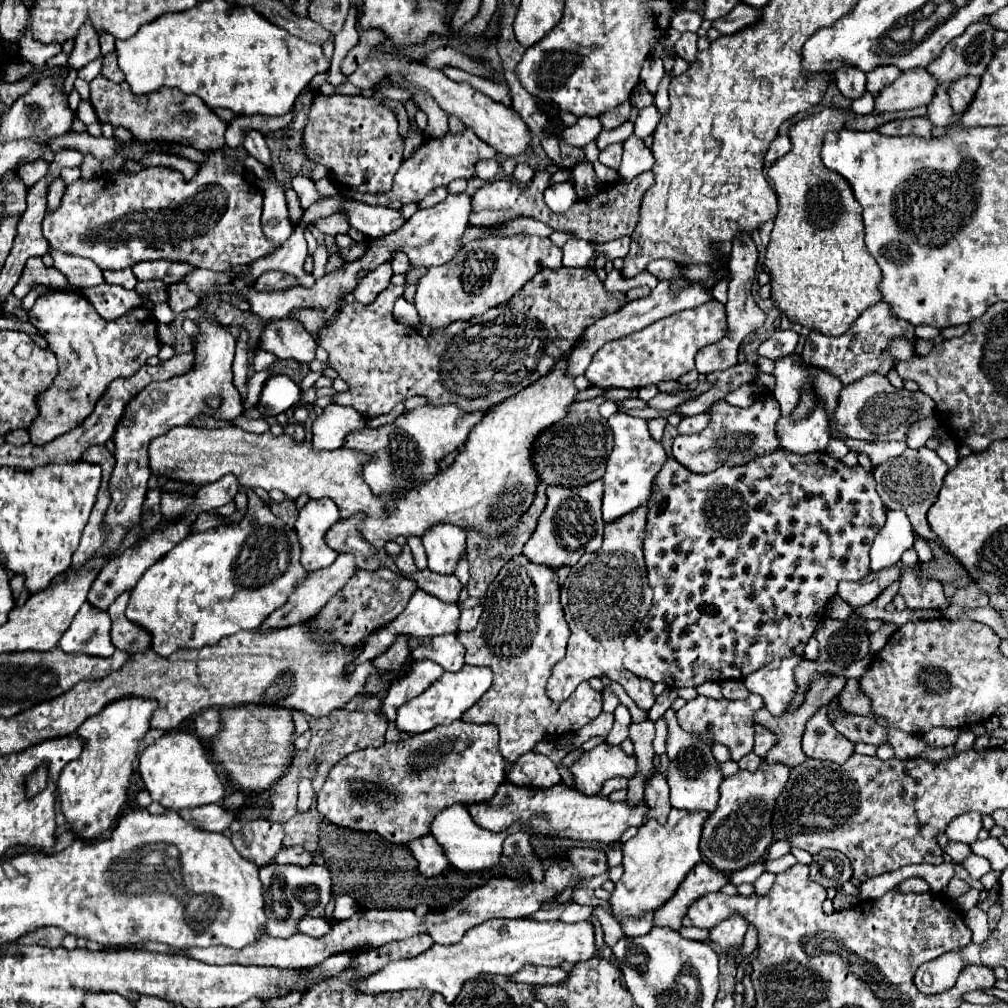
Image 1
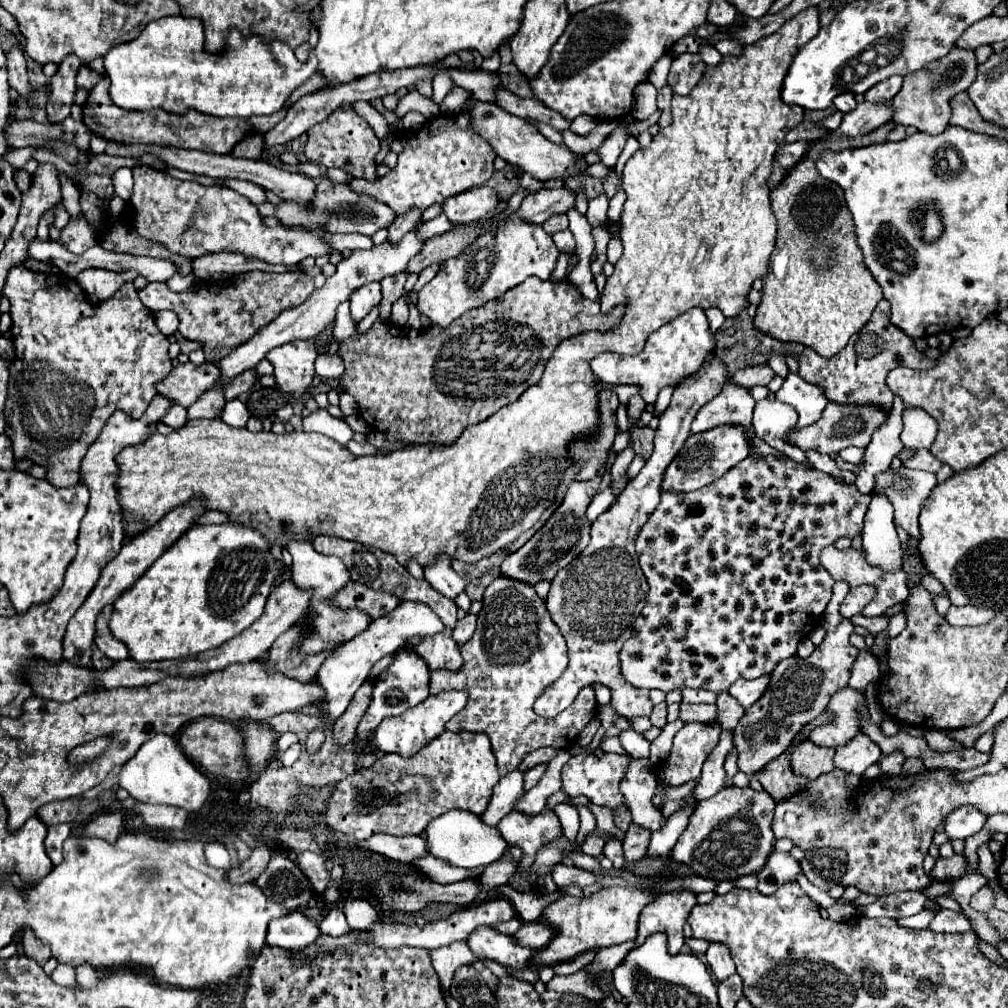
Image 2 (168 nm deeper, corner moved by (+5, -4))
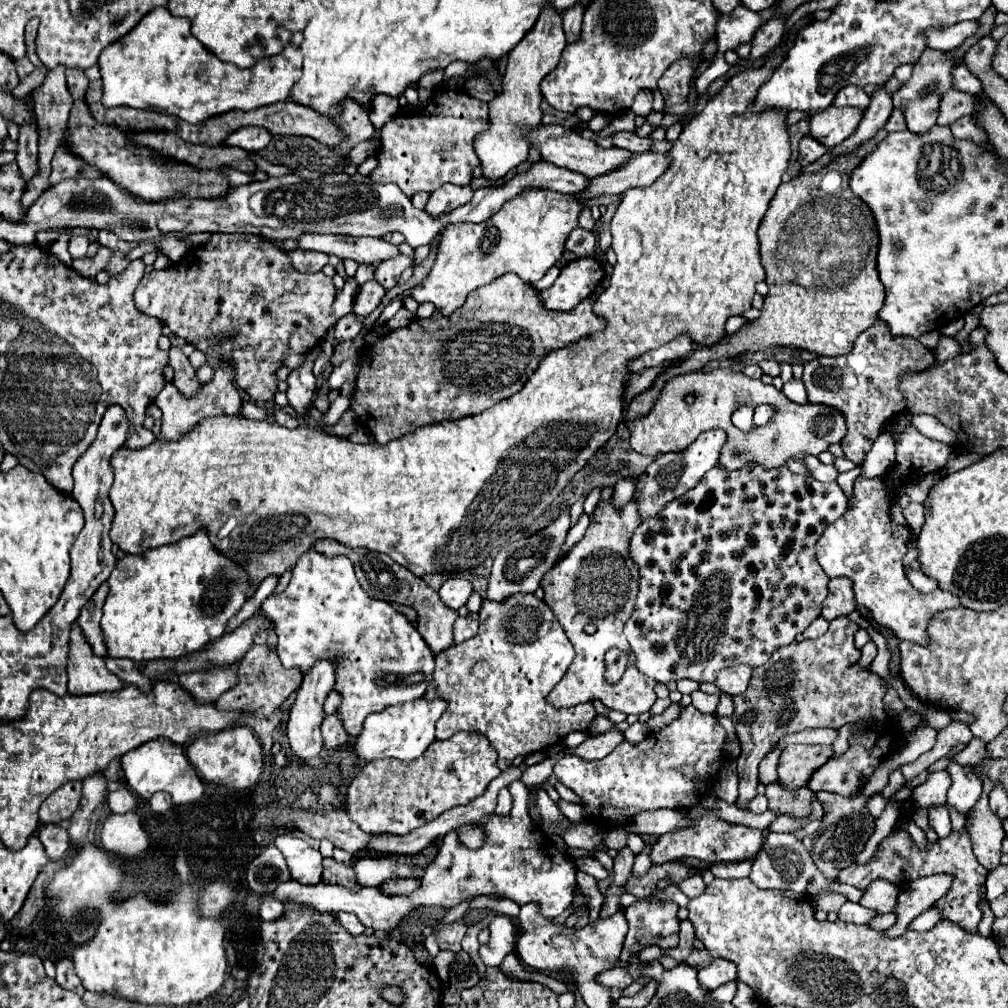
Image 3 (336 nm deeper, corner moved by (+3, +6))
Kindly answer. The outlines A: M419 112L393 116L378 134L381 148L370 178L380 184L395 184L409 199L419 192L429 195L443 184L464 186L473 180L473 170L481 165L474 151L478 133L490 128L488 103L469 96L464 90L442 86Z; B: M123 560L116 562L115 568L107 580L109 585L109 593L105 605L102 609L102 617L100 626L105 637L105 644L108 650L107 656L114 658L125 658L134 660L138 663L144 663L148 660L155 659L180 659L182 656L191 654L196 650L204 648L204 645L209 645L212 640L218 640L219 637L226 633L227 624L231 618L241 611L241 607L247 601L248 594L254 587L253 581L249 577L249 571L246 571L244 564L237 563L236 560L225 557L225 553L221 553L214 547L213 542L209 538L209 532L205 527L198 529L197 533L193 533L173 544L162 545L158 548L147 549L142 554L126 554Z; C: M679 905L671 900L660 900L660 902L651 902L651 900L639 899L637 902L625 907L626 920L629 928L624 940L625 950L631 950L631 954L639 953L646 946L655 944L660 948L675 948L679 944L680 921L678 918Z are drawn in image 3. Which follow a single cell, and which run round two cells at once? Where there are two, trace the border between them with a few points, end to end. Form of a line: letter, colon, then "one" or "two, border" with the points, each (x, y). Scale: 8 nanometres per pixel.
A: one
B: one
C: one

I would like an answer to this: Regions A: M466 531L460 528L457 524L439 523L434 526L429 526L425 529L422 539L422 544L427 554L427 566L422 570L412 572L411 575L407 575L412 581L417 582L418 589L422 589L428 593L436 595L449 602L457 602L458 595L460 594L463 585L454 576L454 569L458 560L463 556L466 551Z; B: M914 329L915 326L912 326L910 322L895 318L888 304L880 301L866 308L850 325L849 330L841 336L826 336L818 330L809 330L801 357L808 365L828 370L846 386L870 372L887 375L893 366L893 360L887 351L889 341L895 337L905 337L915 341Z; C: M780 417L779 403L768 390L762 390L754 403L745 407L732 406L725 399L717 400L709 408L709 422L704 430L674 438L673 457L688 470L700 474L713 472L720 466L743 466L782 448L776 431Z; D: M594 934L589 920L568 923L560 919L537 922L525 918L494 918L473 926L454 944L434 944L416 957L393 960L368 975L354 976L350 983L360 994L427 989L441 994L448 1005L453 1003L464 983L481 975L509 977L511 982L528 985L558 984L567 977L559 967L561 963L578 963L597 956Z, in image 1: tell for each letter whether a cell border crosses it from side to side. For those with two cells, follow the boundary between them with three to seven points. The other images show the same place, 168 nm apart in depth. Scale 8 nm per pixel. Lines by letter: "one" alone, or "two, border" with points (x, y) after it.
A: two, border (426, 567), (439, 573), (452, 573)
B: one
C: one
D: two, border (558, 967), (527, 963), (509, 977)

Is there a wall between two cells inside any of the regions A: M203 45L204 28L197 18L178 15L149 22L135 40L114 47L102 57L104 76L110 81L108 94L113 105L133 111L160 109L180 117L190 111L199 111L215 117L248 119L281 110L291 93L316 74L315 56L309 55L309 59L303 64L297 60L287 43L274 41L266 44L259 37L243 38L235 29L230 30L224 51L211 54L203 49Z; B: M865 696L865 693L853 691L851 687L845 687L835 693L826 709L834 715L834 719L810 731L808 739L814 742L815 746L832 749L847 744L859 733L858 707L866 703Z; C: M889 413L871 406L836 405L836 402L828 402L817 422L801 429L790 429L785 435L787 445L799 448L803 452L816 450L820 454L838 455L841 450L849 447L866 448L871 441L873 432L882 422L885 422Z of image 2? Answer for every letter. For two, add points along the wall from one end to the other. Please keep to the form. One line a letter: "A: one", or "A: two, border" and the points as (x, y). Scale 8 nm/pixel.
A: one
B: one
C: one

